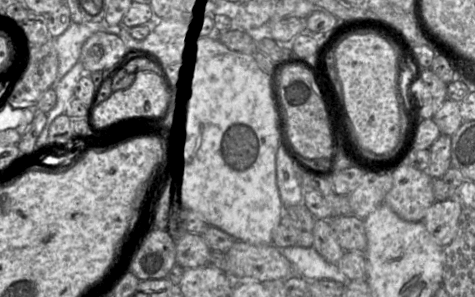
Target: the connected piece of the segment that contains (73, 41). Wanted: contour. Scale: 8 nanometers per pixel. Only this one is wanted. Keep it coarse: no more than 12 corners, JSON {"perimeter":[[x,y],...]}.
{"perimeter":[[104,19],[72,22],[55,38],[59,60],[56,83],[79,61],[84,42],[106,32]]}

